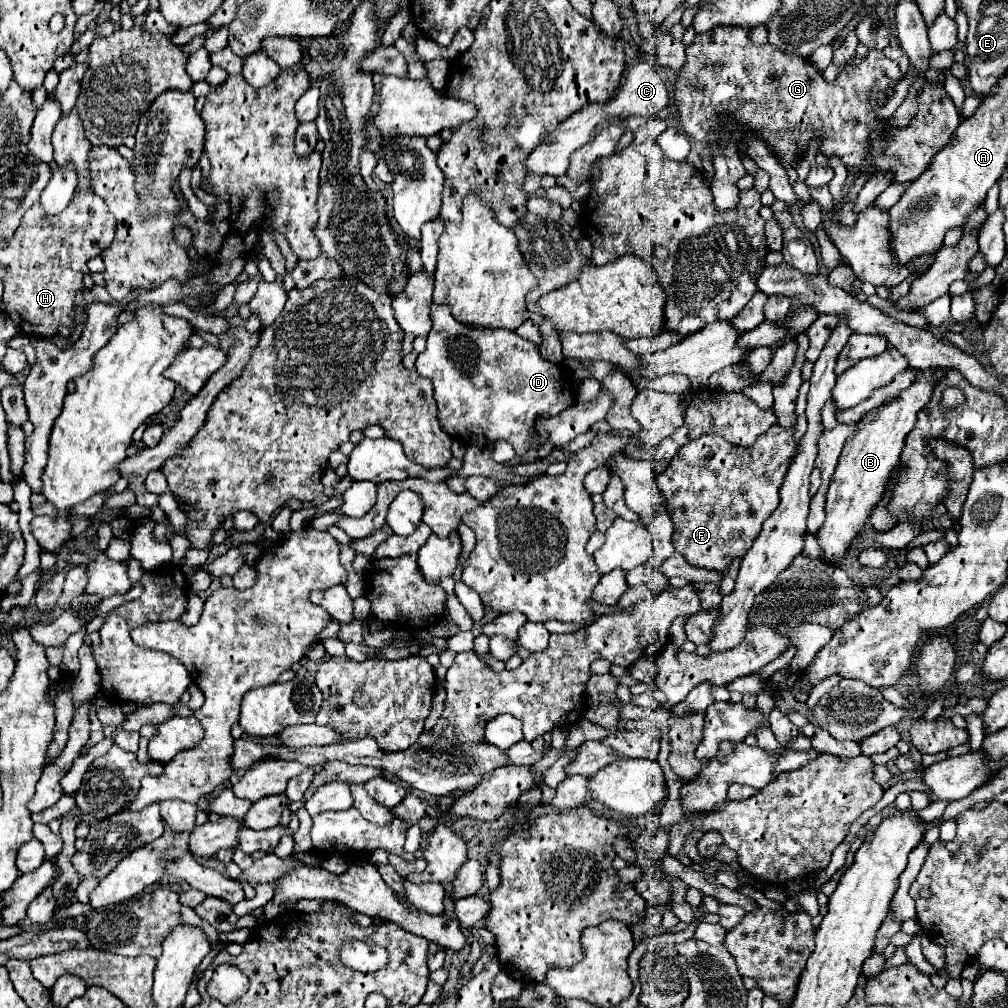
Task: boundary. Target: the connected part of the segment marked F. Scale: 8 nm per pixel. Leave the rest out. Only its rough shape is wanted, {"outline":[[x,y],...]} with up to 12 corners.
{"outline":[[795,430],[681,446],[657,476],[673,544],[725,572],[779,500]]}

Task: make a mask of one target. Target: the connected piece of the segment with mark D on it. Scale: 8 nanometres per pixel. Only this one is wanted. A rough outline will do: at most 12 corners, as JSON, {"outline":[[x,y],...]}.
{"outline":[[445,304],[417,372],[439,422],[487,446],[529,446],[573,406],[563,368],[505,328]]}

